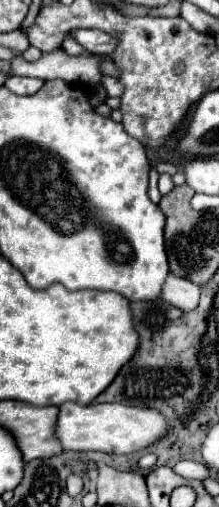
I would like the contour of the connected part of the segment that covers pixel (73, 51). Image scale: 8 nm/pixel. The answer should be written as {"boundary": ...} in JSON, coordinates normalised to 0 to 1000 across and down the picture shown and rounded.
{"boundary":[[[306,67],[297,79],[288,79],[288,91],[279,91],[315,110],[406,110],[352,83],[333,83],[333,75]]]}

